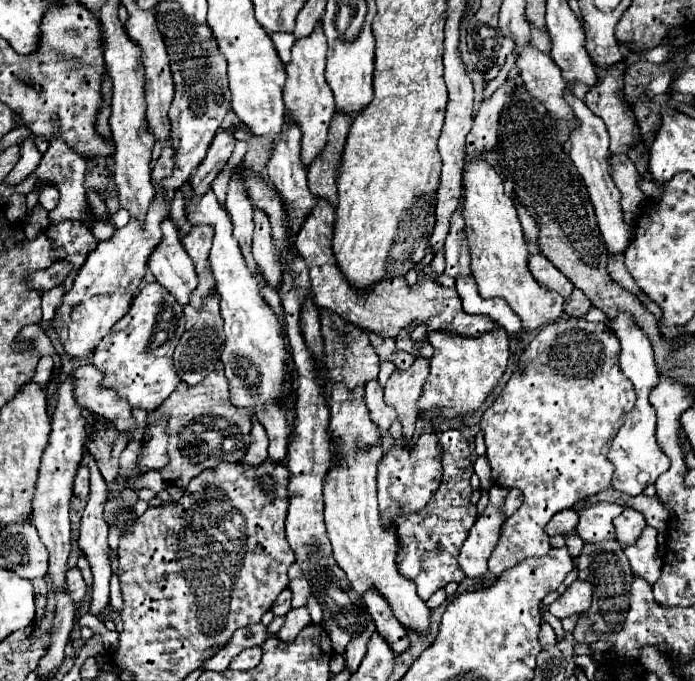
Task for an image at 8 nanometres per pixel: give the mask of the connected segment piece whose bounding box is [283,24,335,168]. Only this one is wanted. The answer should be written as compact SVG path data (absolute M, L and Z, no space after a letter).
M317 24L315 32L307 38L301 38L293 44L293 60L285 66L287 70L287 82L283 90L283 102L287 108L289 122L297 122L303 134L301 140L301 156L305 166L321 154L321 148L325 146L325 138L329 132L329 120L333 118L335 112L335 102L333 102L333 92L325 82L325 54L327 54L327 42L325 34L321 30L321 24Z

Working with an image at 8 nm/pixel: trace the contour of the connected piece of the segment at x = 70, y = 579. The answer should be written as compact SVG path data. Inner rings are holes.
M71 568L67 572L67 582L65 582L65 588L69 592L69 598L79 604L83 598L85 598L85 592L87 592L87 586L85 586L85 580L79 572L79 568Z

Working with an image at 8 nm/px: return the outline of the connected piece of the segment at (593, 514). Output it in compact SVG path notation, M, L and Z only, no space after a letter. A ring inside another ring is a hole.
M597 502L579 512L577 532L585 542L601 542L607 538L615 538L613 518L619 516L623 508L619 504Z

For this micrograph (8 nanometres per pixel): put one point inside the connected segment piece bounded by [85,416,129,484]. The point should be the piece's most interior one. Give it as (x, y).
(105, 443)

